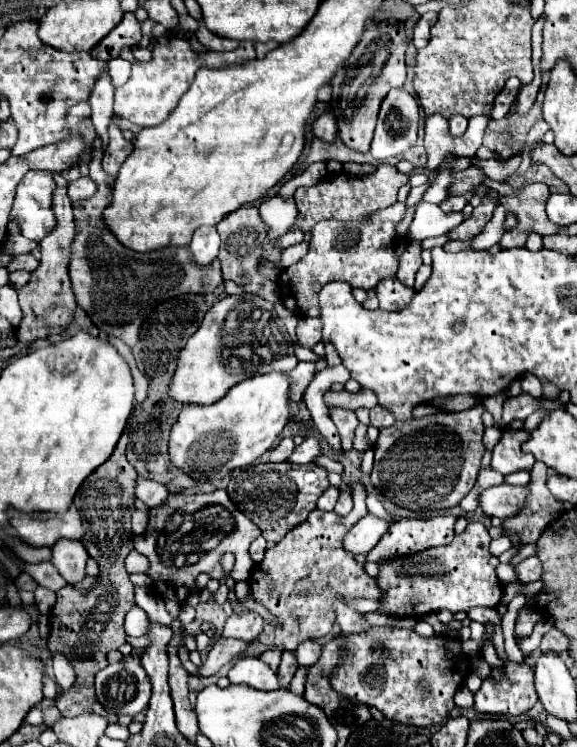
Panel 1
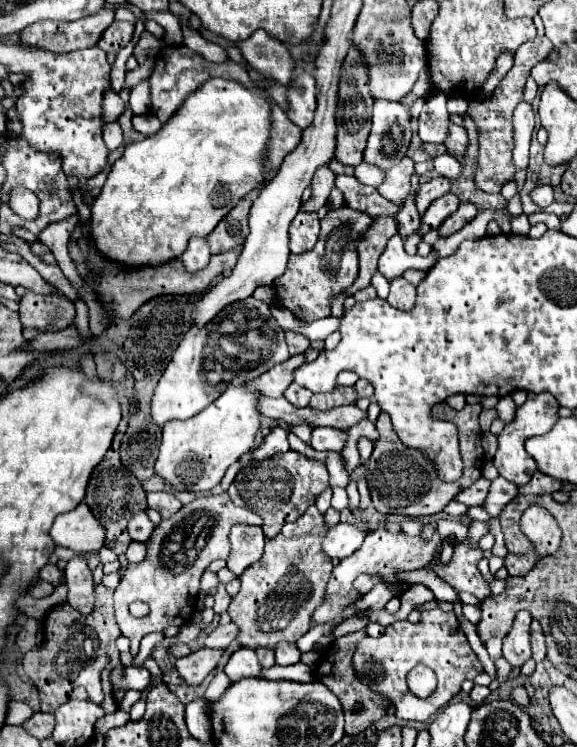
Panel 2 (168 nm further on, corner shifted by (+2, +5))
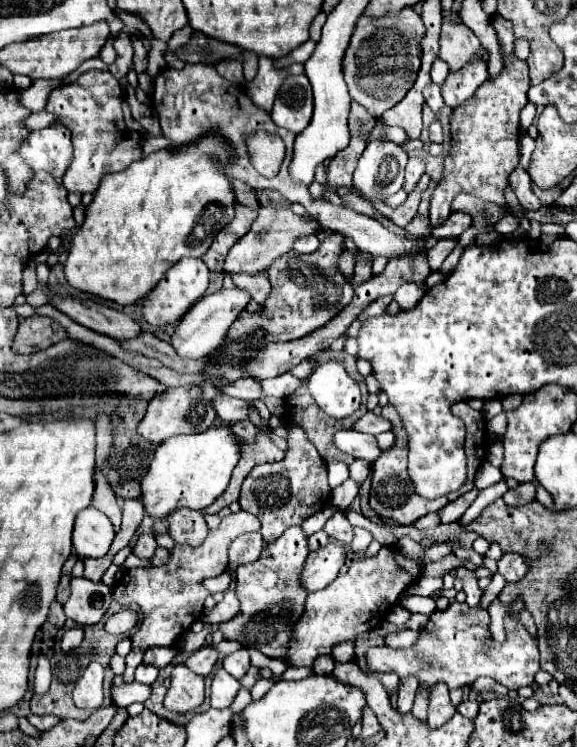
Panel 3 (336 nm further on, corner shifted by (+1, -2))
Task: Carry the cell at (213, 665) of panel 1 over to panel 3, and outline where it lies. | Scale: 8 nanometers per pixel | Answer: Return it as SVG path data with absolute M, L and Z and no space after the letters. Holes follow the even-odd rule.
M175 665L171 671L171 687L163 705L173 713L193 713L205 699L205 679L189 673L185 665Z

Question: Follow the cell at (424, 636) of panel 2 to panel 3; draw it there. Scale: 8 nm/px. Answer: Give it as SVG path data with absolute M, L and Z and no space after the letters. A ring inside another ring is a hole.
M453 603L447 611L435 611L429 617L429 623L421 631L419 641L409 649L393 647L371 647L367 651L369 669L375 673L397 673L401 679L415 675L421 683L433 687L437 681L445 681L449 689L473 683L479 675L497 679L507 689L521 689L533 683L535 673L539 671L539 649L537 641L525 629L525 625L515 617L505 617L505 641L491 643L485 647L489 633L489 617L485 609L469 607L467 603Z

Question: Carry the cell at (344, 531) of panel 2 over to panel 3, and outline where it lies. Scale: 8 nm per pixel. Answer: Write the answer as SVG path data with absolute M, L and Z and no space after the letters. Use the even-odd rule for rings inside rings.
M329 543L327 547L321 547L319 551L309 553L303 565L303 571L299 575L301 587L307 593L325 589L339 575L339 569L345 565L347 555L349 555L349 549L337 543Z

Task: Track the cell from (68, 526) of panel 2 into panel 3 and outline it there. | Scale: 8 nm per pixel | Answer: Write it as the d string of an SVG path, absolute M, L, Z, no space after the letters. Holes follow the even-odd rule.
M93 505L77 515L73 529L73 549L79 557L103 557L113 543L115 531L107 515Z

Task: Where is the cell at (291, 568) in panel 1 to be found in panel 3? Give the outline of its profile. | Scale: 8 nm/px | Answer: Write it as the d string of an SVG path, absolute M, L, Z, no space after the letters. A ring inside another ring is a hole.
M289 527L275 543L261 551L261 557L255 563L239 565L237 597L241 601L241 611L227 623L219 625L225 639L239 641L243 647L253 647L273 659L285 655L289 633L299 621L307 597L307 593L299 587L299 573L307 555L307 535L301 527Z

